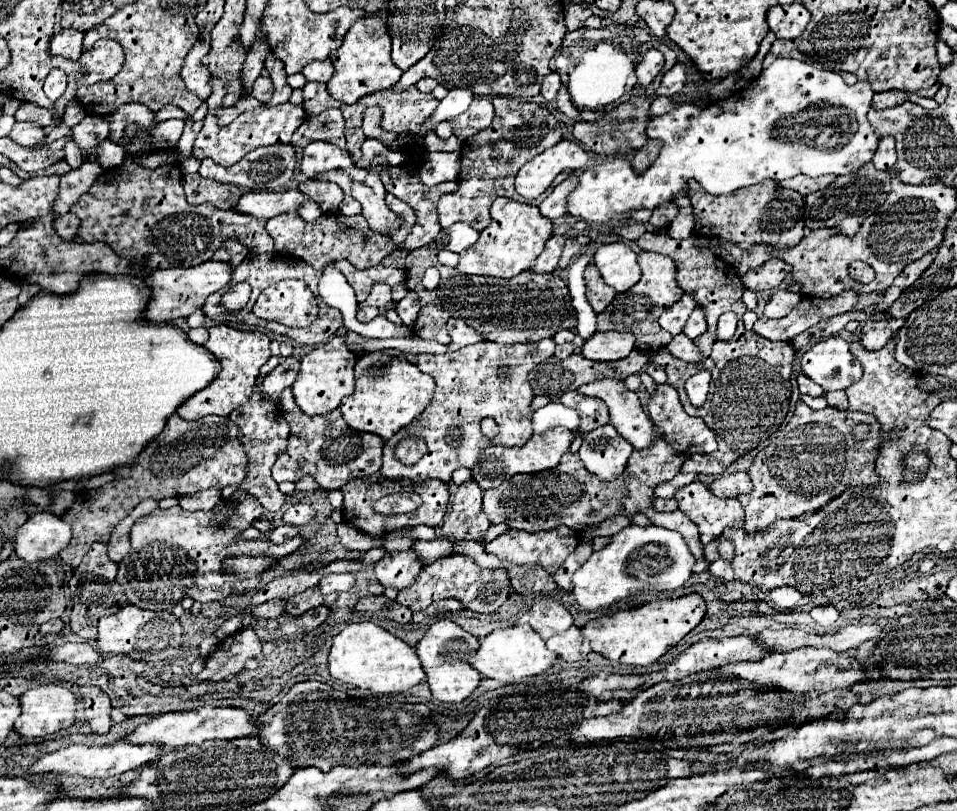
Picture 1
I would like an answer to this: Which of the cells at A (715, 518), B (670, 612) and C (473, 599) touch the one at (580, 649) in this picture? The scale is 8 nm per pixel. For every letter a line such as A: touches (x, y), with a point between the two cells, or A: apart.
A: apart
B: touches (586, 638)
C: apart

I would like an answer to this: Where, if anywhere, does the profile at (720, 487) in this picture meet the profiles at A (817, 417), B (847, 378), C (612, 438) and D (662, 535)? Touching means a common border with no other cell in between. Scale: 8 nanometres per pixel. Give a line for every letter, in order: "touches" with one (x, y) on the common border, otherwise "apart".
A: touches (751, 483)
B: apart
C: apart
D: apart

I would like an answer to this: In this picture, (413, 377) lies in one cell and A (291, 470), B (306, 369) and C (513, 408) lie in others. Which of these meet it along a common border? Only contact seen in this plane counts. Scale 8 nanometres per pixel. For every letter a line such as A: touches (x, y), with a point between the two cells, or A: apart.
A: touches (359, 430)
B: touches (349, 394)
C: touches (425, 406)

